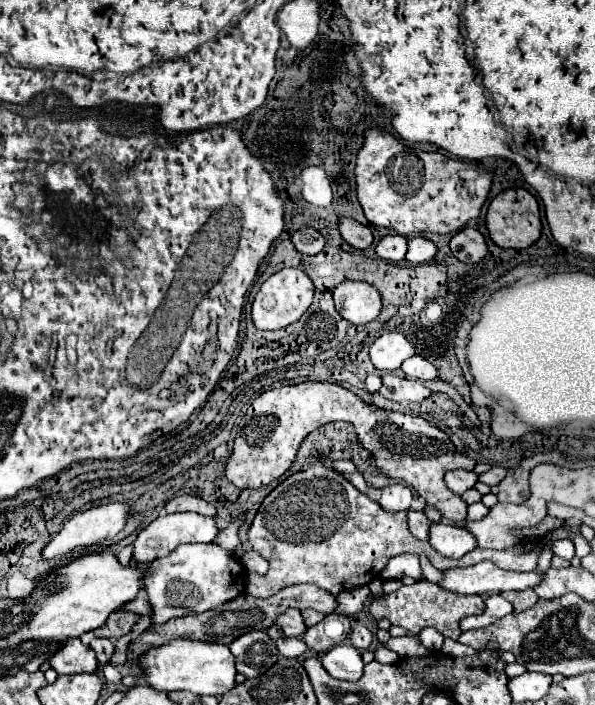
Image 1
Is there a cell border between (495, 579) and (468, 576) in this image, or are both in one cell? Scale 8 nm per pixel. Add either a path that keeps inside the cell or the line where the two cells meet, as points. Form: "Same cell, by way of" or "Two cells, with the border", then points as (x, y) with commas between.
Same cell, by way of (492, 581)

